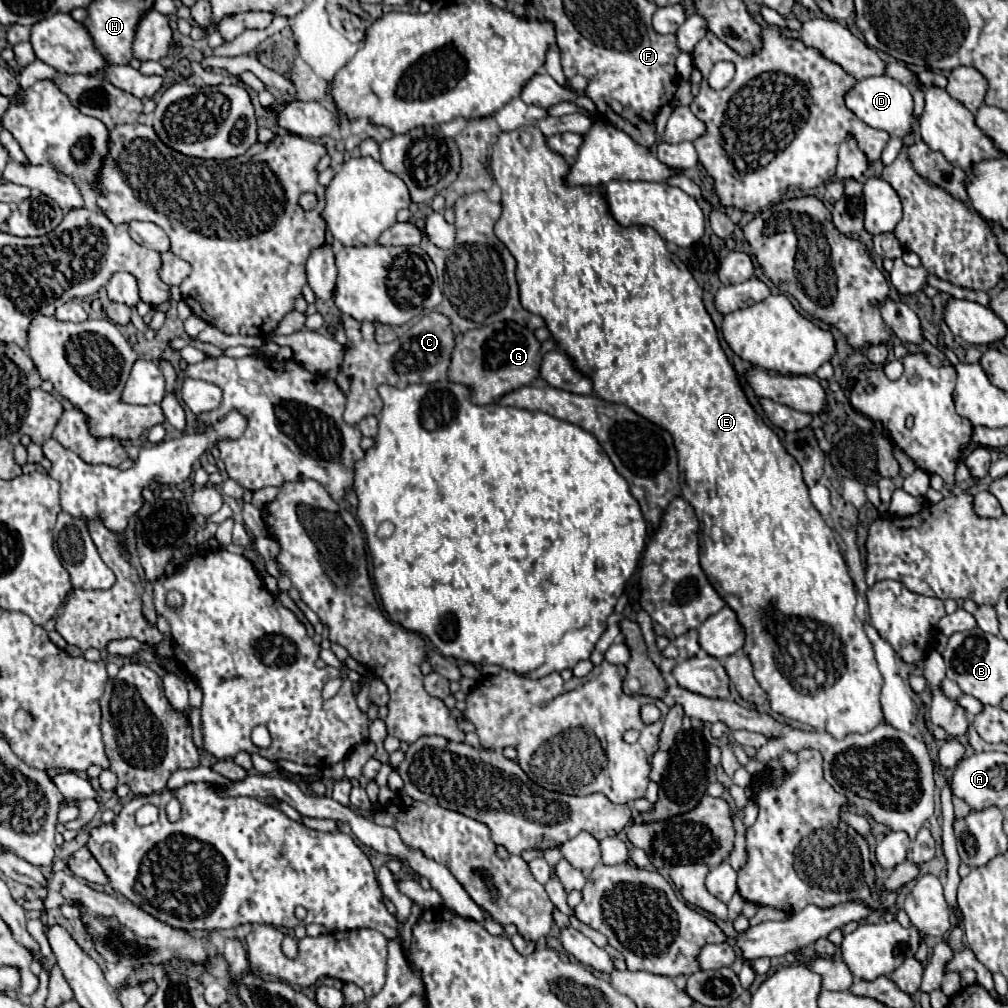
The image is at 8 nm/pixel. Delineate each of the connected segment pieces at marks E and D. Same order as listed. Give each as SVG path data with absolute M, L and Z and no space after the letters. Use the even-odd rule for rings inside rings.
M523 126L523 128L513 130L513 132L503 132L499 136L493 152L491 152L491 172L493 172L495 182L501 188L501 194L503 194L503 202L501 202L503 204L503 214L501 214L501 218L495 224L495 236L507 246L507 250L517 260L517 270L515 272L517 272L517 284L519 284L519 296L521 296L523 308L533 312L533 314L537 314L537 316L541 316L545 320L545 324L547 324L547 328L551 332L551 338L557 342L559 350L565 352L567 358L571 358L571 362L575 364L575 368L593 382L593 392L599 398L603 398L605 402L621 402L621 404L625 404L627 408L631 408L639 416L651 420L653 424L661 426L663 430L667 430L673 436L675 450L677 450L677 460L679 460L681 496L695 508L699 524L701 524L701 540L699 540L701 566L703 566L709 582L713 584L715 592L737 614L737 622L745 630L743 654L751 660L753 674L755 674L759 686L767 692L769 702L771 702L771 710L781 714L781 716L785 716L787 720L803 722L803 724L807 724L807 726L811 726L815 730L827 730L827 724L829 724L829 734L833 738L845 738L851 732L865 734L865 732L873 730L883 720L883 712L881 712L881 706L879 706L879 692L881 692L881 686L883 686L883 676L881 676L881 672L877 668L873 646L871 646L871 642L869 642L869 638L865 634L865 630L863 630L863 622L855 614L855 590L853 590L853 580L851 580L851 576L847 572L845 558L841 556L841 552L837 548L837 542L833 538L833 530L825 524L825 520L821 518L821 514L815 510L815 506L809 500L809 492L807 492L807 486L803 482L799 464L795 462L795 458L791 458L783 450L781 440L777 438L777 434L751 408L751 404L747 402L743 390L739 388L735 372L733 372L725 352L721 350L721 344L719 344L713 320L709 318L709 314L707 314L707 310L703 306L703 300L701 300L703 292L697 286L697 282L691 276L691 272L687 270L687 266L675 264L669 258L671 254L665 248L665 242L649 226L629 226L629 228L619 226L611 218L611 214L607 212L607 204L605 204L603 194L599 194L595 188L589 188L589 186L569 188L569 186L565 186L563 184L563 174L567 174L567 166L569 164L563 158L559 158L559 154L551 152L545 146L545 138L543 138L543 134L539 134L539 130L535 126ZM774 653L777 654L779 670L783 670L789 678L795 678L797 684L793 684L793 686L797 690L801 690L801 692L797 692L791 686L791 682L787 682L787 678L783 678L783 674L779 674L779 670L775 666L775 658L773 658Z
M869 76L857 82L847 94L845 94L845 106L867 126L885 130L891 136L903 138L913 128L913 98L911 90L903 86L901 82L889 78L889 76Z

